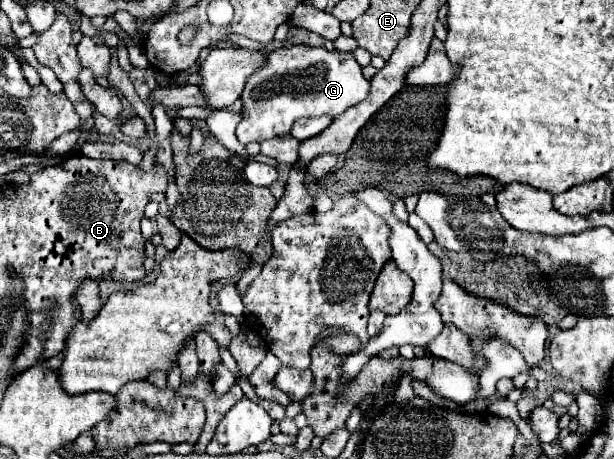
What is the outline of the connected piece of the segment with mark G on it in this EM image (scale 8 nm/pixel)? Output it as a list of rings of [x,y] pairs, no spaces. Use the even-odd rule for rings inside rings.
[[[290,45],[268,53],[266,65],[250,75],[242,91],[244,119],[236,127],[236,137],[242,145],[252,141],[290,135],[290,127],[300,117],[330,115],[338,117],[348,107],[360,103],[370,93],[370,83],[362,75],[362,67],[354,55],[328,51],[324,47]]]

